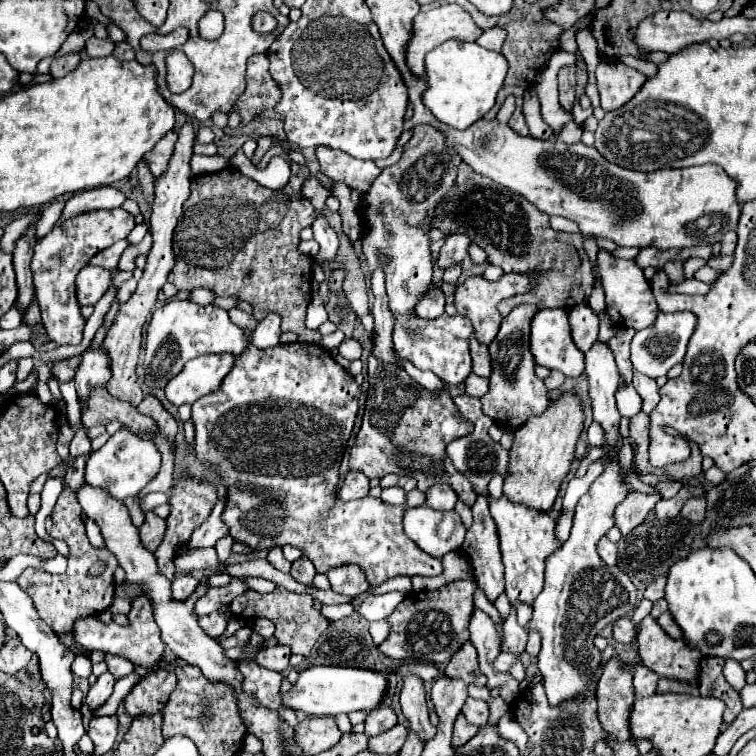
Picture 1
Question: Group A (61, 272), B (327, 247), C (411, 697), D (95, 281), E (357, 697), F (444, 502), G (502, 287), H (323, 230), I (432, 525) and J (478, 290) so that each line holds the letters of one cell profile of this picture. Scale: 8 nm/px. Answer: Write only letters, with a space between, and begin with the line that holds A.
A
B H
C
D
E
F
G J
I

